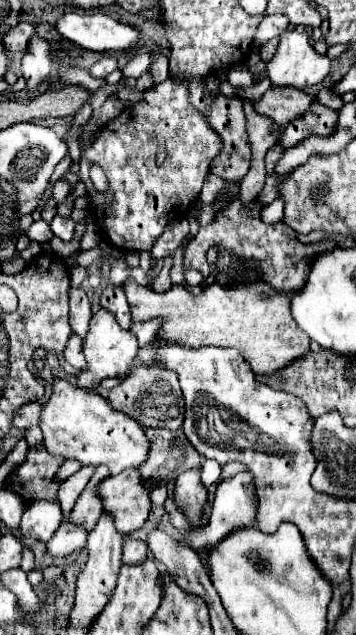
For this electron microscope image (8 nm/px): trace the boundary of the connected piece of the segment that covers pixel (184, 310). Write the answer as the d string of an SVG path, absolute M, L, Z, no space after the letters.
M125 281L125 295L133 321L161 317L165 319L161 339L175 341L185 347L235 347L241 351L251 369L261 375L271 375L291 361L301 359L303 353L309 353L309 337L301 337L301 329L291 317L289 301L293 293L295 291L277 291L263 281L239 287L211 283L205 287L203 295L193 295L183 285L173 285L165 293L155 293L135 281Z

